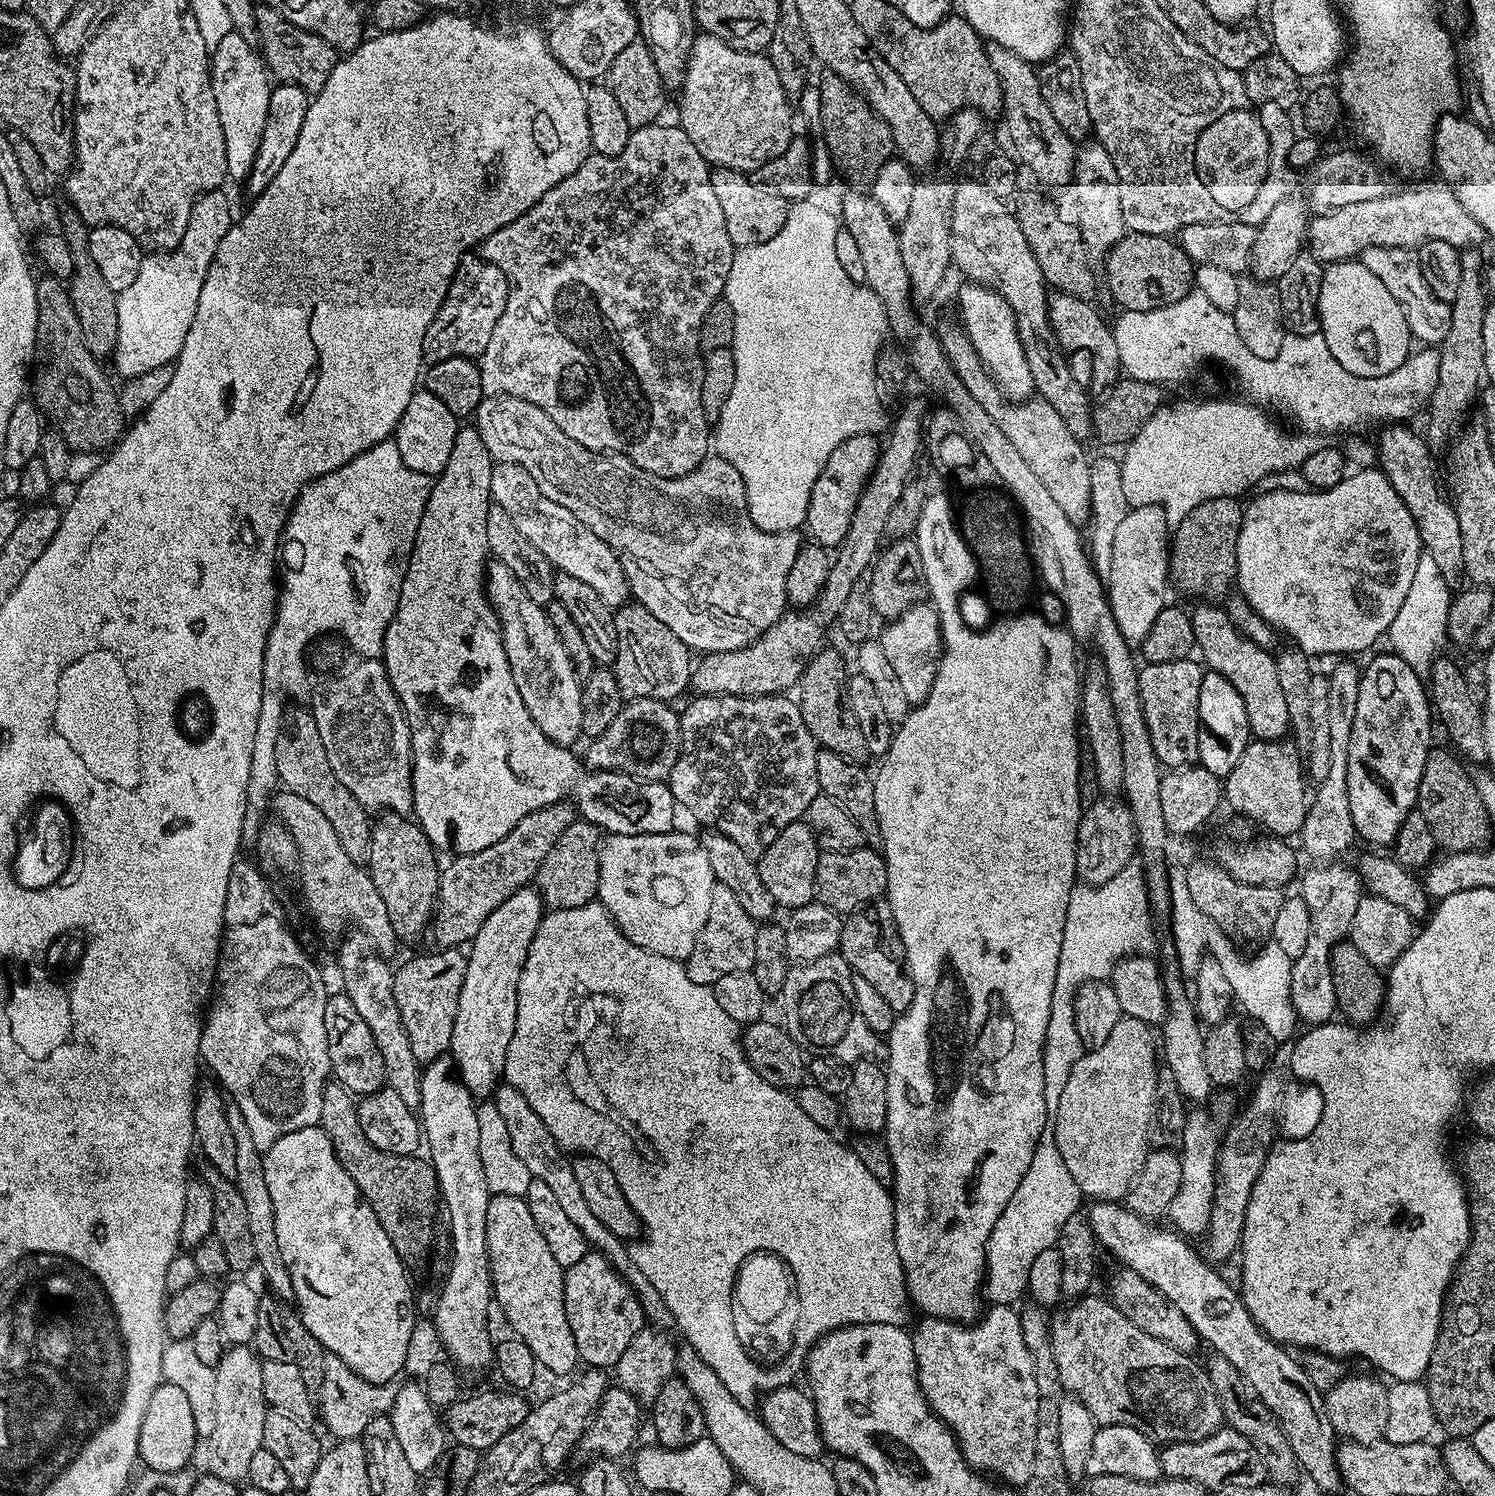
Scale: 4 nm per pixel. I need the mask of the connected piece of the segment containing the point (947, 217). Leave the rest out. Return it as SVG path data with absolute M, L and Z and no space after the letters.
M917 179L914 194L910 197L910 214L906 214L904 223L899 225L902 266L906 266L906 274L910 278L913 301L930 299L939 290L948 268L950 272L953 191L953 181Z

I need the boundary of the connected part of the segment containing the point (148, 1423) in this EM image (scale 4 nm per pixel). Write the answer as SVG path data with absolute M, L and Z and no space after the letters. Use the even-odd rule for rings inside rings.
M162 1382L150 1394L150 1406L146 1406L146 1418L142 1418L142 1434L138 1434L138 1457L141 1465L145 1464L148 1468L153 1468L159 1474L180 1472L189 1467L192 1455L198 1452L198 1437L194 1430L194 1413L190 1411L190 1401L186 1398L186 1393L179 1386L174 1386L167 1382Z

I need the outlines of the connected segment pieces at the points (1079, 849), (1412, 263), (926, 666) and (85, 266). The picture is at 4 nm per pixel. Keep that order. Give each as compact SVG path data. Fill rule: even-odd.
M1101 798L1094 802L1094 806L1081 811L1076 843L1076 875L1083 883L1098 885L1110 881L1114 874L1133 863L1137 852L1134 818L1123 799Z
M1371 248L1362 253L1358 259L1366 266L1366 270L1370 270L1370 274L1375 274L1386 285L1386 290L1390 290L1390 295L1396 299L1398 306L1402 306L1402 314L1406 314L1408 329L1411 330L1413 337L1424 346L1443 344L1450 330L1452 305L1442 302L1430 290L1430 286L1426 286L1426 278L1422 278L1422 266L1418 262L1418 251L1411 248Z
M928 602L915 604L913 608L906 609L895 620L885 623L878 639L886 658L890 661L890 667L898 682L902 685L902 691L906 693L909 705L923 704L930 690L934 686L936 666L940 663L942 655L942 637L940 635L941 614L935 612Z
M65 210L60 216L59 227L62 229L64 241L68 243L70 254L74 254L74 274L67 281L66 287L70 294L70 302L74 306L74 314L78 314L78 326L82 326L82 338L86 342L86 350L97 358L111 357L116 351L118 336L117 292L102 279L94 258L90 258L88 249L89 225L84 219L71 210Z

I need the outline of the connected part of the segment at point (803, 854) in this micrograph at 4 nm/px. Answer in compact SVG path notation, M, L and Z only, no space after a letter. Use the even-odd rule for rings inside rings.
M803 819L794 821L756 860L756 869L762 878L762 886L770 894L773 905L791 910L798 906L806 906L816 900L816 875L818 874L818 858L820 847L814 838L814 830Z

